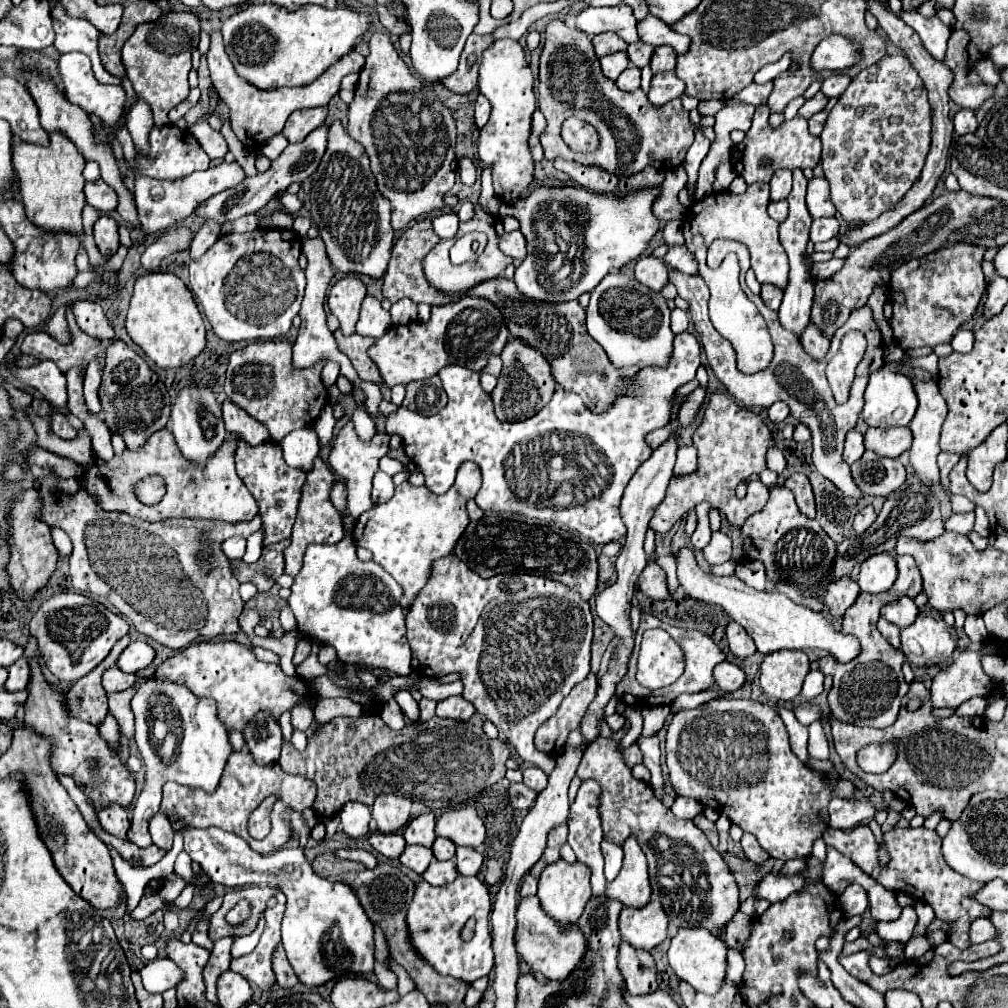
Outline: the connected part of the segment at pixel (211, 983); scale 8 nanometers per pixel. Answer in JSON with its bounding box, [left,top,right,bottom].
[204,937,234,1005]

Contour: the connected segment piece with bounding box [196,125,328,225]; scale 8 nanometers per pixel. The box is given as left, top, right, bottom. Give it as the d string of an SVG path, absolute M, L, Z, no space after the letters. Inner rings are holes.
M322 125L316 131L312 131L302 143L290 143L280 153L280 157L272 161L272 167L268 171L258 173L253 177L246 177L235 188L220 192L200 203L196 207L196 215L200 219L216 219L220 225L224 225L226 221L232 221L232 219L238 219L242 215L250 215L250 213L260 211L278 191L286 189L290 183L302 183L306 177L310 177L316 171L324 151L326 151L326 137L328 137L328 127Z

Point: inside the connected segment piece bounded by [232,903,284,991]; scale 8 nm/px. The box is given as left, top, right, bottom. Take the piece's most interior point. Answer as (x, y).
(257, 967)

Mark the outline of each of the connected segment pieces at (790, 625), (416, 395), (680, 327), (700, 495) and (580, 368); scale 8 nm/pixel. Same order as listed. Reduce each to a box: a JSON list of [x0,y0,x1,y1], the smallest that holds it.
[[676,549,860,663],[402,375,448,415],[672,309,690,335],[650,391,774,533],[464,277,640,413]]

